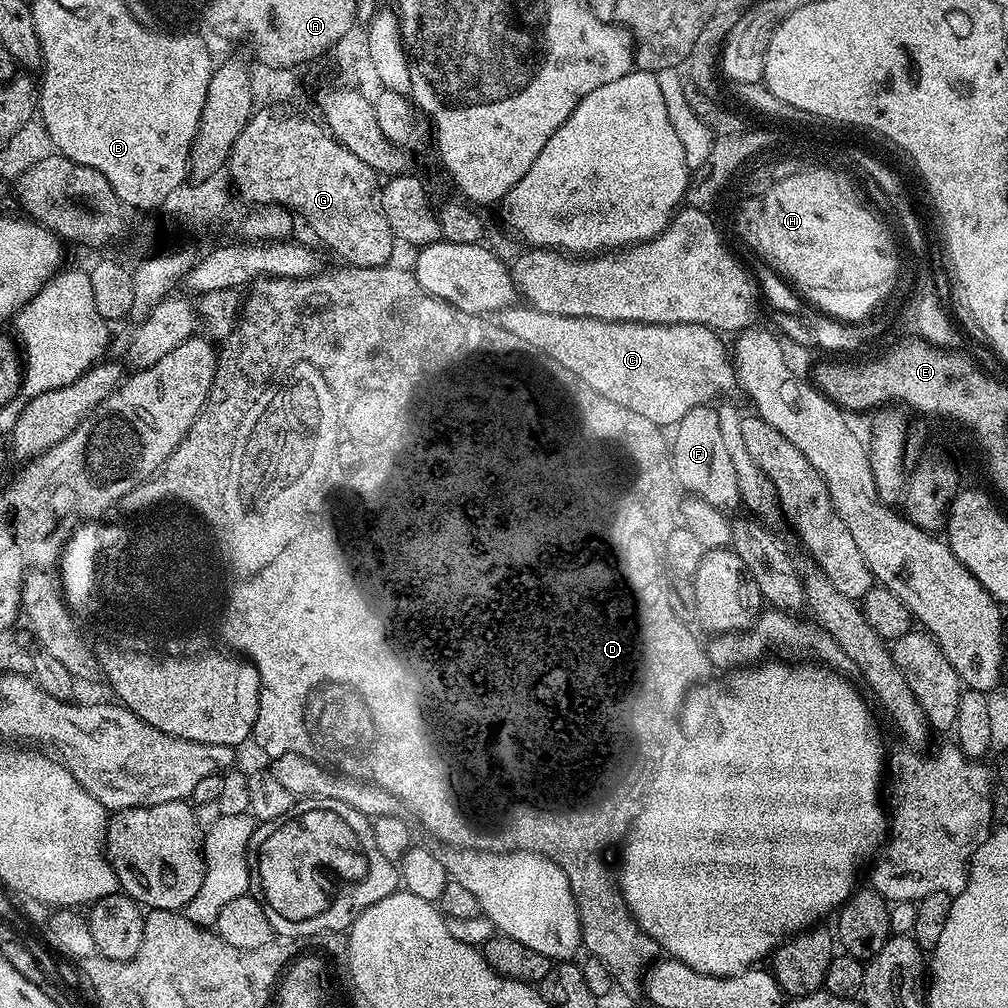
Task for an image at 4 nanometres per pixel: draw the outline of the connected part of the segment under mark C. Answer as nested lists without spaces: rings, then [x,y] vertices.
[[[531,306],[503,308],[498,313],[502,330],[510,330],[522,342],[526,342],[543,356],[558,362],[570,374],[577,376],[590,390],[650,418],[650,422],[661,426],[676,426],[690,410],[707,405],[719,392],[728,392],[737,387],[736,370],[730,355],[729,345],[723,344],[721,333],[715,328],[701,324],[640,324],[638,322],[614,322],[598,318],[578,318],[562,314],[546,314]]]

